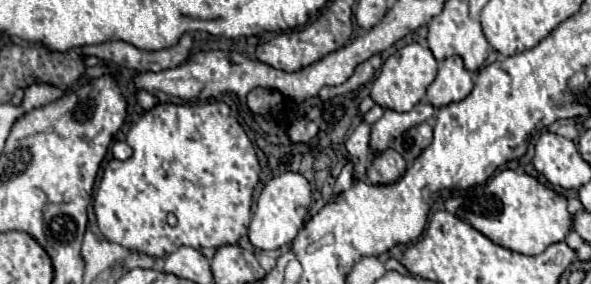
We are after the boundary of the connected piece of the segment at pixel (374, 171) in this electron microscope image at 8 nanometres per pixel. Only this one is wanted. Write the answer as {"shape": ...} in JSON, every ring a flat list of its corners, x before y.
{"shape":[[389,148,371,160,371,166,367,168,367,178,379,186,395,184,405,174,405,170,407,162,401,158,401,154]]}

